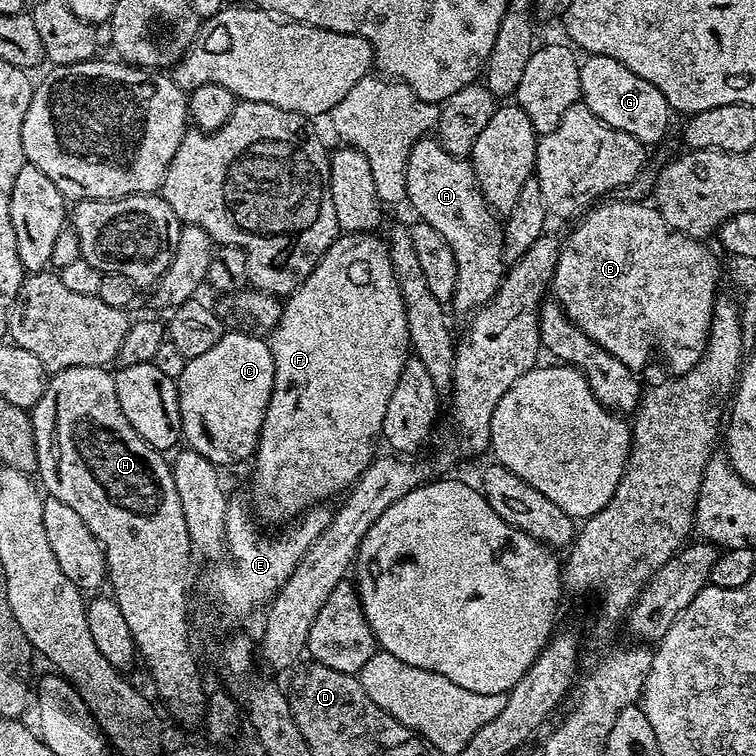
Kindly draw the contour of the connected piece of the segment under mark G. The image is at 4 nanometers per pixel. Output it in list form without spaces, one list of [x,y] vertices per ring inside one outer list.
[[[588,56],[581,63],[580,99],[602,122],[630,134],[645,146],[658,143],[668,132],[670,109],[662,90],[609,56]]]

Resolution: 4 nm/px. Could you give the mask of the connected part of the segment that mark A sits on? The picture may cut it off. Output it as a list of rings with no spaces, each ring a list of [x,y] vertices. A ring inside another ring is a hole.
[[[425,138],[410,150],[410,158],[406,162],[406,194],[407,203],[417,212],[419,219],[425,224],[434,226],[442,238],[446,238],[446,246],[454,250],[454,262],[458,266],[456,289],[450,301],[456,312],[475,313],[491,302],[494,294],[504,281],[506,261],[504,259],[504,226],[501,217],[493,212],[486,202],[482,190],[478,186],[478,178],[472,169],[471,159],[450,154],[440,144],[439,139]]]

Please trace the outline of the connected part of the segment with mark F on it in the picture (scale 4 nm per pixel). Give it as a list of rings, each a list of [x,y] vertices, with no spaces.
[[[350,232],[337,235],[336,241],[322,254],[322,258],[314,266],[314,270],[283,301],[280,310],[280,321],[270,333],[270,347],[274,358],[274,390],[270,394],[270,402],[266,406],[266,416],[260,430],[260,440],[256,443],[256,454],[251,461],[252,467],[252,500],[251,507],[261,521],[268,524],[292,522],[309,508],[315,508],[321,502],[328,502],[331,496],[347,493],[360,476],[372,465],[378,455],[376,440],[382,436],[382,418],[386,418],[386,405],[390,403],[390,394],[394,394],[394,386],[398,386],[398,374],[402,374],[402,366],[410,358],[410,345],[406,322],[406,306],[403,305],[399,292],[398,278],[391,266],[387,243],[379,240],[379,235],[371,232]]]

